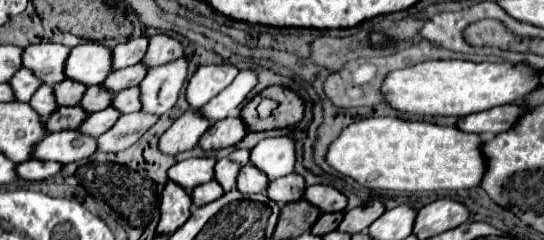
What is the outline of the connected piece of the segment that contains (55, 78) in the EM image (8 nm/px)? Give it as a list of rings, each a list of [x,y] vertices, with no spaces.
[[[33,44],[23,50],[23,68],[31,70],[43,84],[63,82],[63,62],[71,48],[63,44]]]

